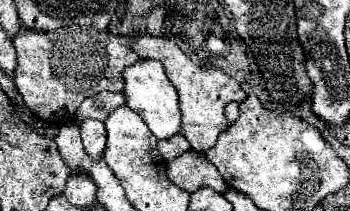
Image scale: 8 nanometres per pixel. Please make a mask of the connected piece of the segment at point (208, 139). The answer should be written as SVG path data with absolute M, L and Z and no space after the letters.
M148 36L148 38L136 38L130 44L130 50L136 52L140 58L154 58L160 60L166 68L166 76L174 84L180 96L180 112L182 112L182 134L190 142L192 150L204 152L210 150L220 132L226 128L226 116L224 108L228 102L238 100L242 102L248 94L242 90L242 86L228 76L220 68L200 68L196 66L186 54L182 54L176 46L176 42L170 42L168 38L158 38L158 36Z

